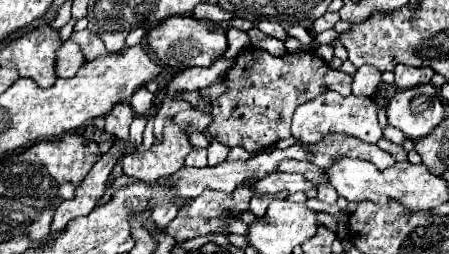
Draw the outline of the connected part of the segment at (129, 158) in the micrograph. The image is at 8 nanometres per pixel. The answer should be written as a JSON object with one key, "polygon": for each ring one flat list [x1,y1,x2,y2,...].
{"polygon":[[169,120,165,126,163,142,155,142,143,154,127,154,121,160,123,172,127,176,139,178,151,184,183,168,189,150,191,150,191,144,187,134,173,120]]}

